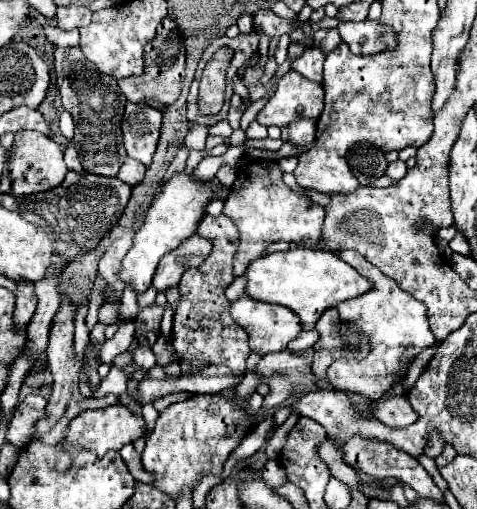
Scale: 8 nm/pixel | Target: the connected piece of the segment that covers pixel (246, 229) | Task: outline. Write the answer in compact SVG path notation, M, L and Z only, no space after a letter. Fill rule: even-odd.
M259 159L257 165L247 165L241 167L237 173L237 181L231 187L231 193L225 199L225 209L223 213L235 221L241 233L241 243L239 251L233 261L233 273L235 277L241 277L247 269L247 265L261 257L267 247L279 239L317 249L321 245L323 233L323 219L325 211L321 205L313 203L307 195L297 195L293 193L285 183L283 183L283 171L277 161L267 161Z

